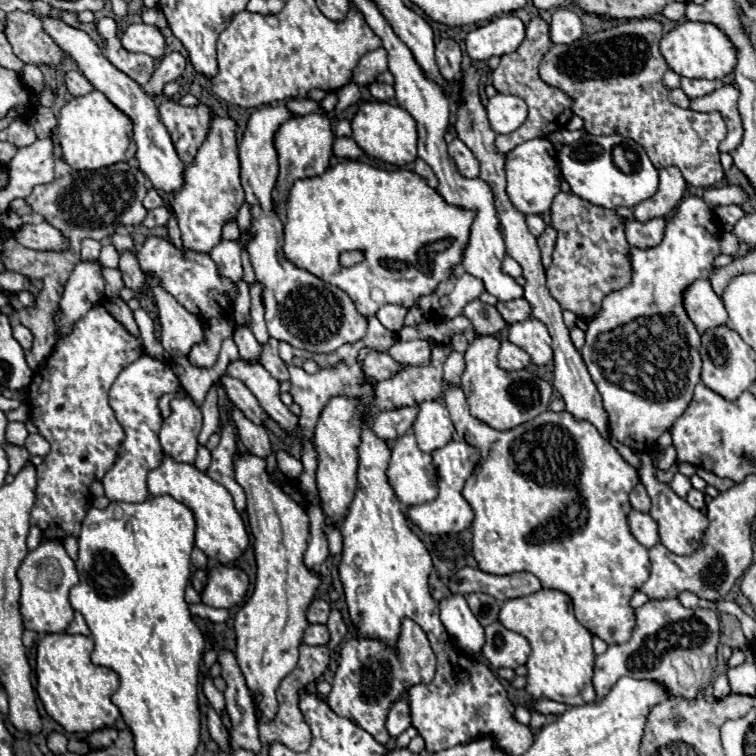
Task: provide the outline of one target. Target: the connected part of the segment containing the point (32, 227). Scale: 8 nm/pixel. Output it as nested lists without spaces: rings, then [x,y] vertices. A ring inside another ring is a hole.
[[[48,222],[22,224],[14,230],[14,238],[32,250],[64,250],[68,248],[62,232],[52,228]]]

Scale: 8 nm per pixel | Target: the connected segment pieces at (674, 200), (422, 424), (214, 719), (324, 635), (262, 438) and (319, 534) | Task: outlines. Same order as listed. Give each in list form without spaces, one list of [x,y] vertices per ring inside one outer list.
[[[676,166],[660,170],[660,186],[658,192],[634,206],[634,218],[640,222],[648,222],[652,218],[666,218],[684,198],[686,180]]]
[[[436,400],[422,402],[412,432],[416,434],[418,448],[422,452],[430,454],[436,448],[446,446],[454,436],[454,424],[448,416],[446,406]]]
[[[208,708],[206,718],[208,718],[208,732],[210,732],[210,736],[216,740],[216,744],[220,746],[220,750],[224,750],[224,748],[228,750],[228,732],[224,732],[222,720],[216,714],[216,710],[214,708]]]
[[[312,624],[304,632],[304,644],[324,646],[324,644],[328,644],[328,640],[330,640],[330,632],[324,624]]]
[[[232,410],[232,420],[238,426],[238,436],[242,440],[242,444],[246,446],[246,450],[258,458],[268,458],[268,454],[272,452],[270,448],[270,438],[264,426],[258,426],[254,422],[250,422],[240,410]]]
[[[316,502],[314,506],[308,506],[308,516],[310,516],[310,542],[304,554],[304,564],[308,568],[318,568],[328,558],[328,542],[326,542],[324,522],[322,516],[318,514]]]

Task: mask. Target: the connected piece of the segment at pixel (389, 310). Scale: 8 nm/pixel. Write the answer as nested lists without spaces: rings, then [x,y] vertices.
[[[386,304],[384,308],[378,310],[376,318],[378,318],[378,320],[380,320],[388,330],[398,332],[398,330],[402,328],[402,324],[404,324],[404,316],[406,316],[406,312],[408,312],[408,308],[404,308],[404,306]]]

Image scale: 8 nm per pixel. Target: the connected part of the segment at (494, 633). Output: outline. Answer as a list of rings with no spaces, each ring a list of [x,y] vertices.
[[[494,622],[484,628],[484,648],[482,656],[490,662],[492,670],[498,668],[516,668],[520,664],[526,664],[530,654],[530,644],[524,636],[506,630],[500,622]]]

